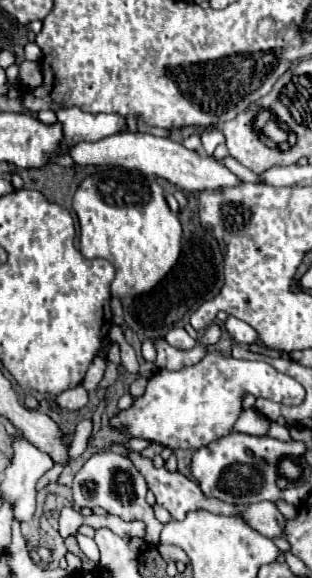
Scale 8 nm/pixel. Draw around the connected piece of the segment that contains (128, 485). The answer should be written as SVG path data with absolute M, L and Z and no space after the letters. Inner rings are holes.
M97 452L97 454L93 454L81 466L81 470L73 476L71 490L73 490L73 502L77 506L81 506L81 508L83 506L87 506L87 508L101 506L109 514L115 514L115 516L119 516L123 520L141 520L141 522L147 524L145 540L149 544L159 542L159 532L161 532L163 524L153 516L153 510L145 500L147 484L143 482L143 476L139 474L139 470L135 470L135 466L131 466L131 460L127 456L113 454L113 452Z

